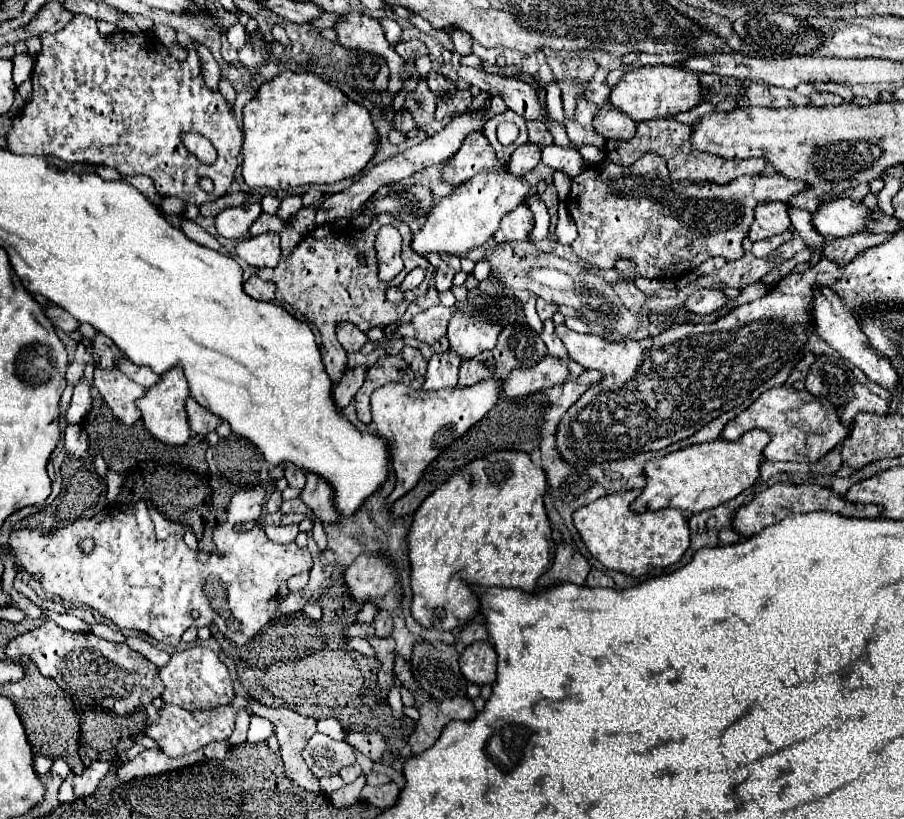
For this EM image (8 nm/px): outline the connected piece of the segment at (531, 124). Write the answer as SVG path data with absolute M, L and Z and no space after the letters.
M529 120L527 122L527 128L529 128L529 144L547 146L553 143L553 137L543 122Z

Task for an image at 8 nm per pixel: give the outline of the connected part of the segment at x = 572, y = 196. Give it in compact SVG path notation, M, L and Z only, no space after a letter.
M647 152L629 166L615 164L611 160L587 166L581 174L571 180L571 192L565 200L567 210L577 224L579 236L571 244L573 252L603 270L615 266L615 258L625 256L635 260L641 276L647 278L679 278L687 270L697 268L701 262L721 256L725 260L739 260L743 256L741 240L747 236L753 224L753 210L757 204L781 200L787 202L793 194L805 190L803 182L787 180L779 174L773 176L741 176L727 184L715 182L673 182L669 178L667 162L655 154Z

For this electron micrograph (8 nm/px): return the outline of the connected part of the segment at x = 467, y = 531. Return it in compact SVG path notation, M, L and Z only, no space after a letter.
M511 450L511 452L495 452L495 454L489 454L485 458L477 458L477 460L469 462L465 468L461 468L457 474L453 474L431 496L427 496L423 500L423 504L415 512L415 518L413 518L413 524L411 524L411 532L409 532L409 538L407 538L409 540L409 560L411 560L411 586L413 586L411 612L413 612L413 618L421 626L437 628L437 630L453 630L453 628L463 626L467 622L467 618L477 614L477 608L479 608L477 596L469 590L469 584L521 588L523 592L533 592L535 590L535 584L537 584L539 576L549 570L549 566L553 564L553 558L555 558L555 542L551 538L551 522L547 518L547 510L545 510L545 502L543 502L545 500L545 490L547 490L545 472L539 466L533 464L529 454Z

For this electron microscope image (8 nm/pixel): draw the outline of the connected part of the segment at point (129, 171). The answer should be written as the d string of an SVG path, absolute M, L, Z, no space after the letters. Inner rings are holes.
M77 14L57 34L41 34L39 38L41 52L37 54L31 76L33 96L25 104L21 116L15 120L15 128L7 136L7 144L13 154L51 154L67 164L81 162L91 166L111 166L127 178L145 174L155 182L155 188L163 198L177 196L195 206L211 202L231 188L243 134L225 98L205 86L201 78L199 56L193 46L191 60L177 62L155 34L133 36L129 32L119 32L101 36L97 22L85 14ZM187 132L209 138L219 154L213 164L207 166L199 162L197 156L185 148L181 134ZM201 178L211 178L217 190L213 194L201 190Z

